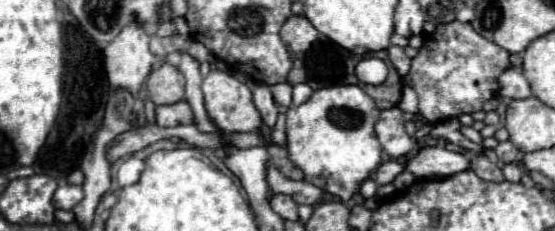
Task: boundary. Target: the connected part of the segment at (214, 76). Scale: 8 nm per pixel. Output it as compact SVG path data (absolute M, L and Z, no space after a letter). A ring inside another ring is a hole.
M210 70L208 76L204 76L202 80L202 92L204 92L204 102L206 102L206 110L212 118L212 122L224 130L224 132L258 132L260 128L260 114L254 106L254 100L252 100L252 92L250 88L236 80L232 74L228 72L222 72L222 70Z

